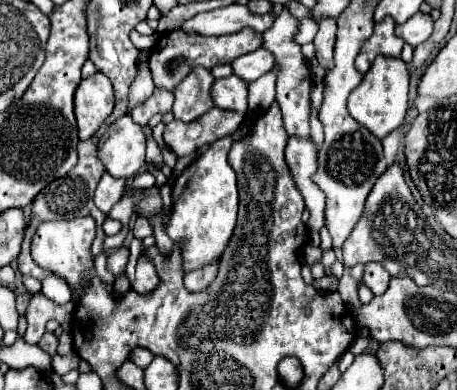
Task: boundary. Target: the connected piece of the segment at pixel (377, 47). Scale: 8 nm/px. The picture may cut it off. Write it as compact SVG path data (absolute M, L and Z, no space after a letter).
M385 17L383 21L375 23L373 35L363 43L363 47L361 47L359 55L357 55L355 67L361 73L367 73L369 67L371 67L371 63L373 63L373 59L377 55L399 57L403 45L405 45L405 41L395 35L395 21L391 17Z

